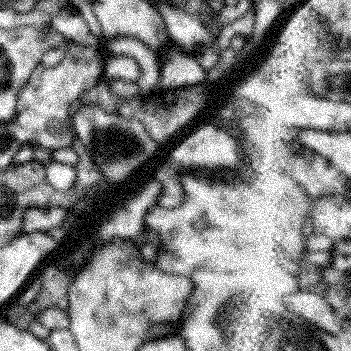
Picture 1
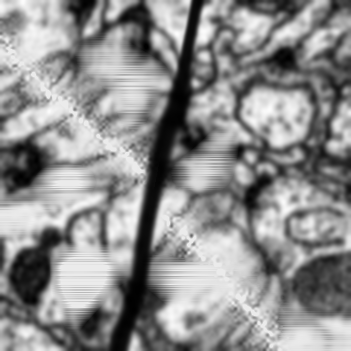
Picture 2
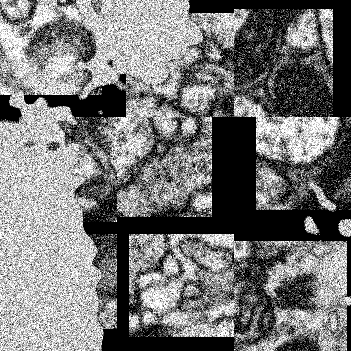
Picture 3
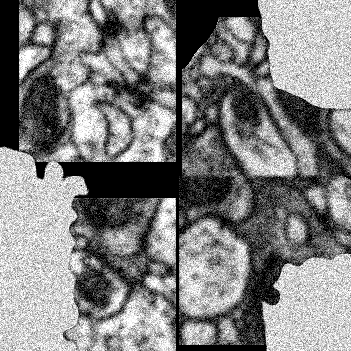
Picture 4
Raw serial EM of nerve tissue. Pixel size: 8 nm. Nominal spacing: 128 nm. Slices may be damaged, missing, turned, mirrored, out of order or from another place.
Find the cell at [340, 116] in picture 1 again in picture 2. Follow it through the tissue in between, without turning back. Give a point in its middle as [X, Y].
[281, 119]

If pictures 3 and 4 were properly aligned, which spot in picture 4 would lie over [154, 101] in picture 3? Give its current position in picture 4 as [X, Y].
[339, 151]

